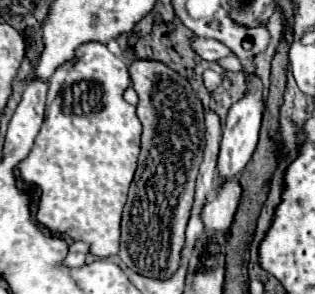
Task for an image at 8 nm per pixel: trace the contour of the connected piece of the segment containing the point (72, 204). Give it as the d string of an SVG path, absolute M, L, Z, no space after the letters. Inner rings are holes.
M83 44L75 52L75 62L63 64L49 80L45 122L31 154L19 164L21 178L27 186L35 186L39 194L37 220L41 226L59 236L83 240L91 244L91 254L107 258L120 249L121 216L131 186L137 156L141 148L141 122L135 106L127 104L123 94L131 86L127 64L109 52L105 44Z

